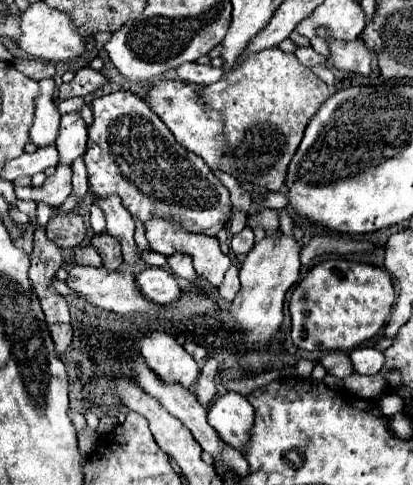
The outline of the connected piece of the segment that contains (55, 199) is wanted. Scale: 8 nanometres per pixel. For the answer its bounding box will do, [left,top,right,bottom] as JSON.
[16,165,72,209]

